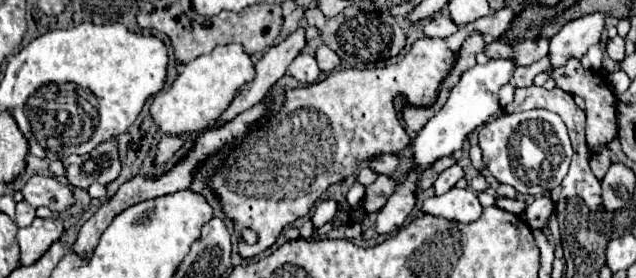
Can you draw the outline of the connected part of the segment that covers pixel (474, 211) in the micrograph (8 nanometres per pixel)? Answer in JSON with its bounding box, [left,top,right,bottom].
[423,187,483,223]

